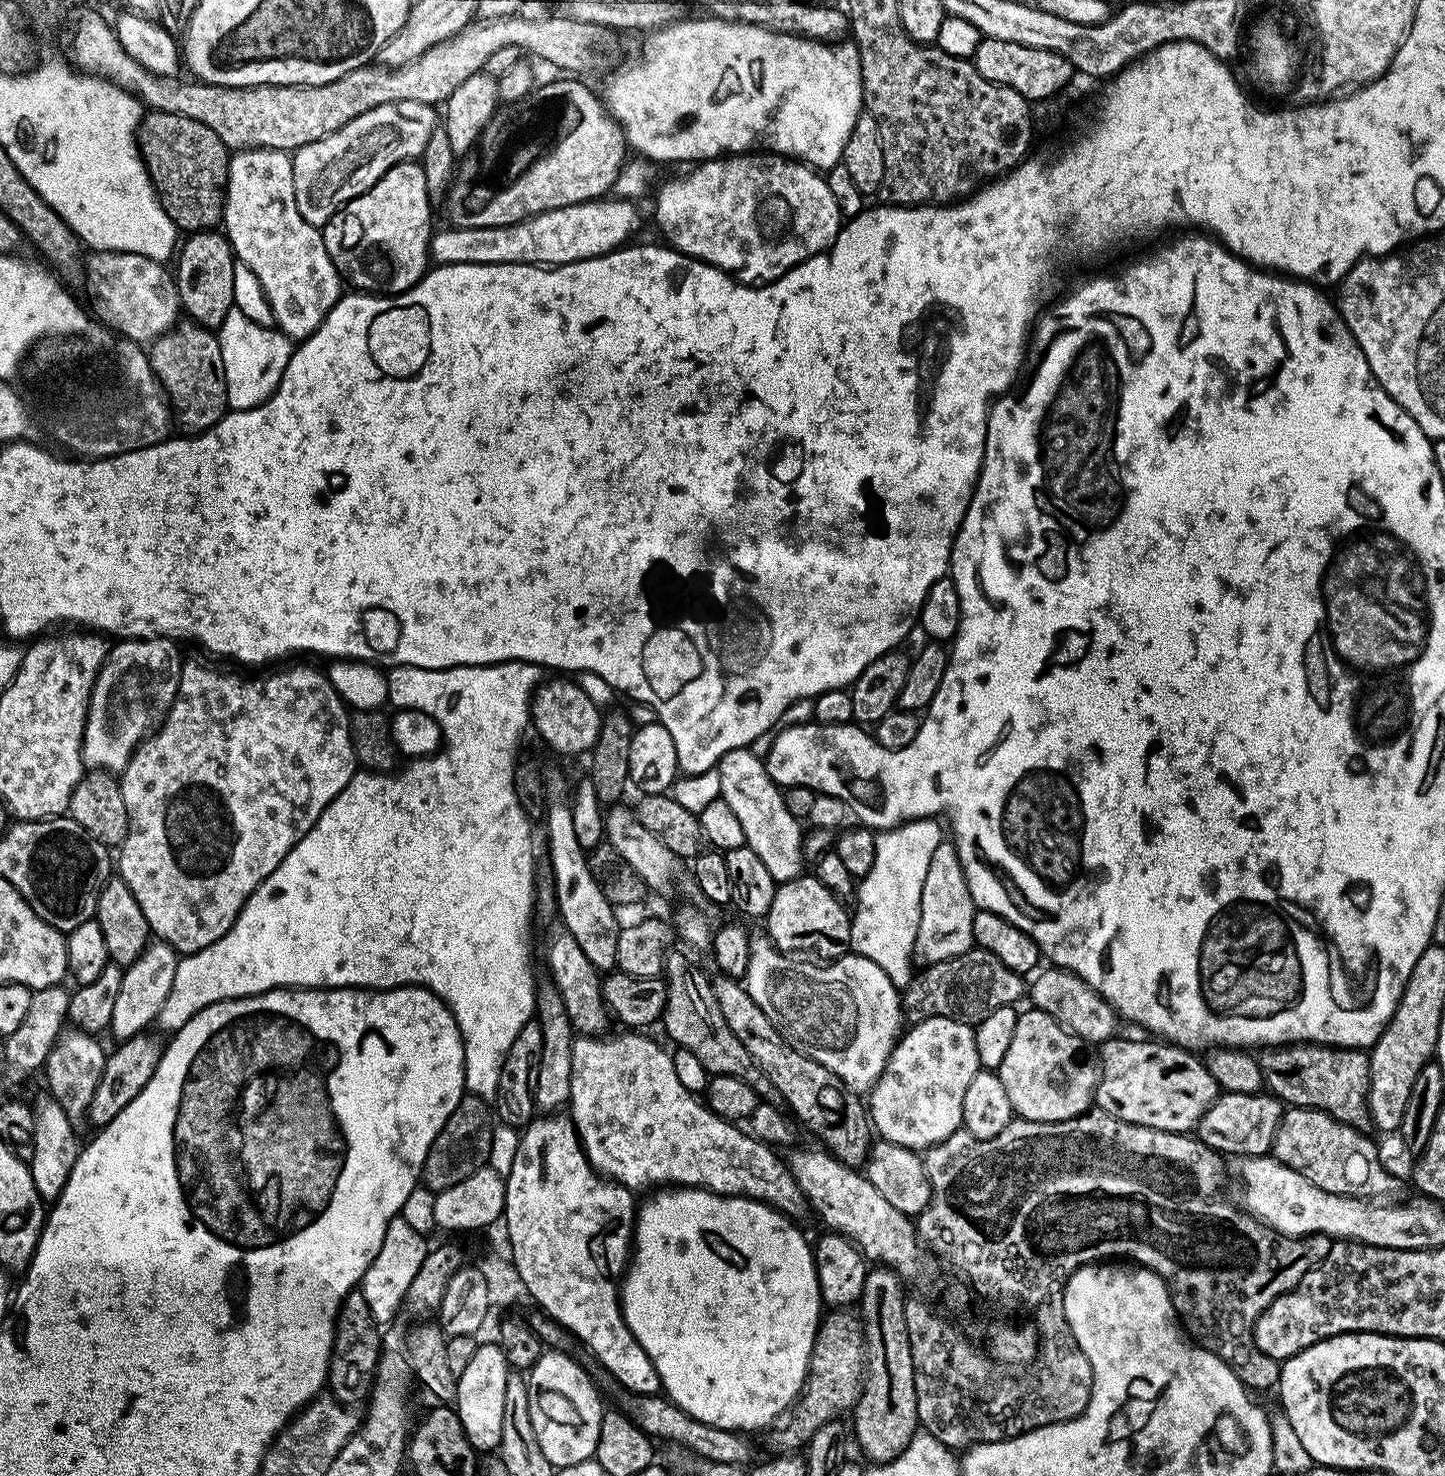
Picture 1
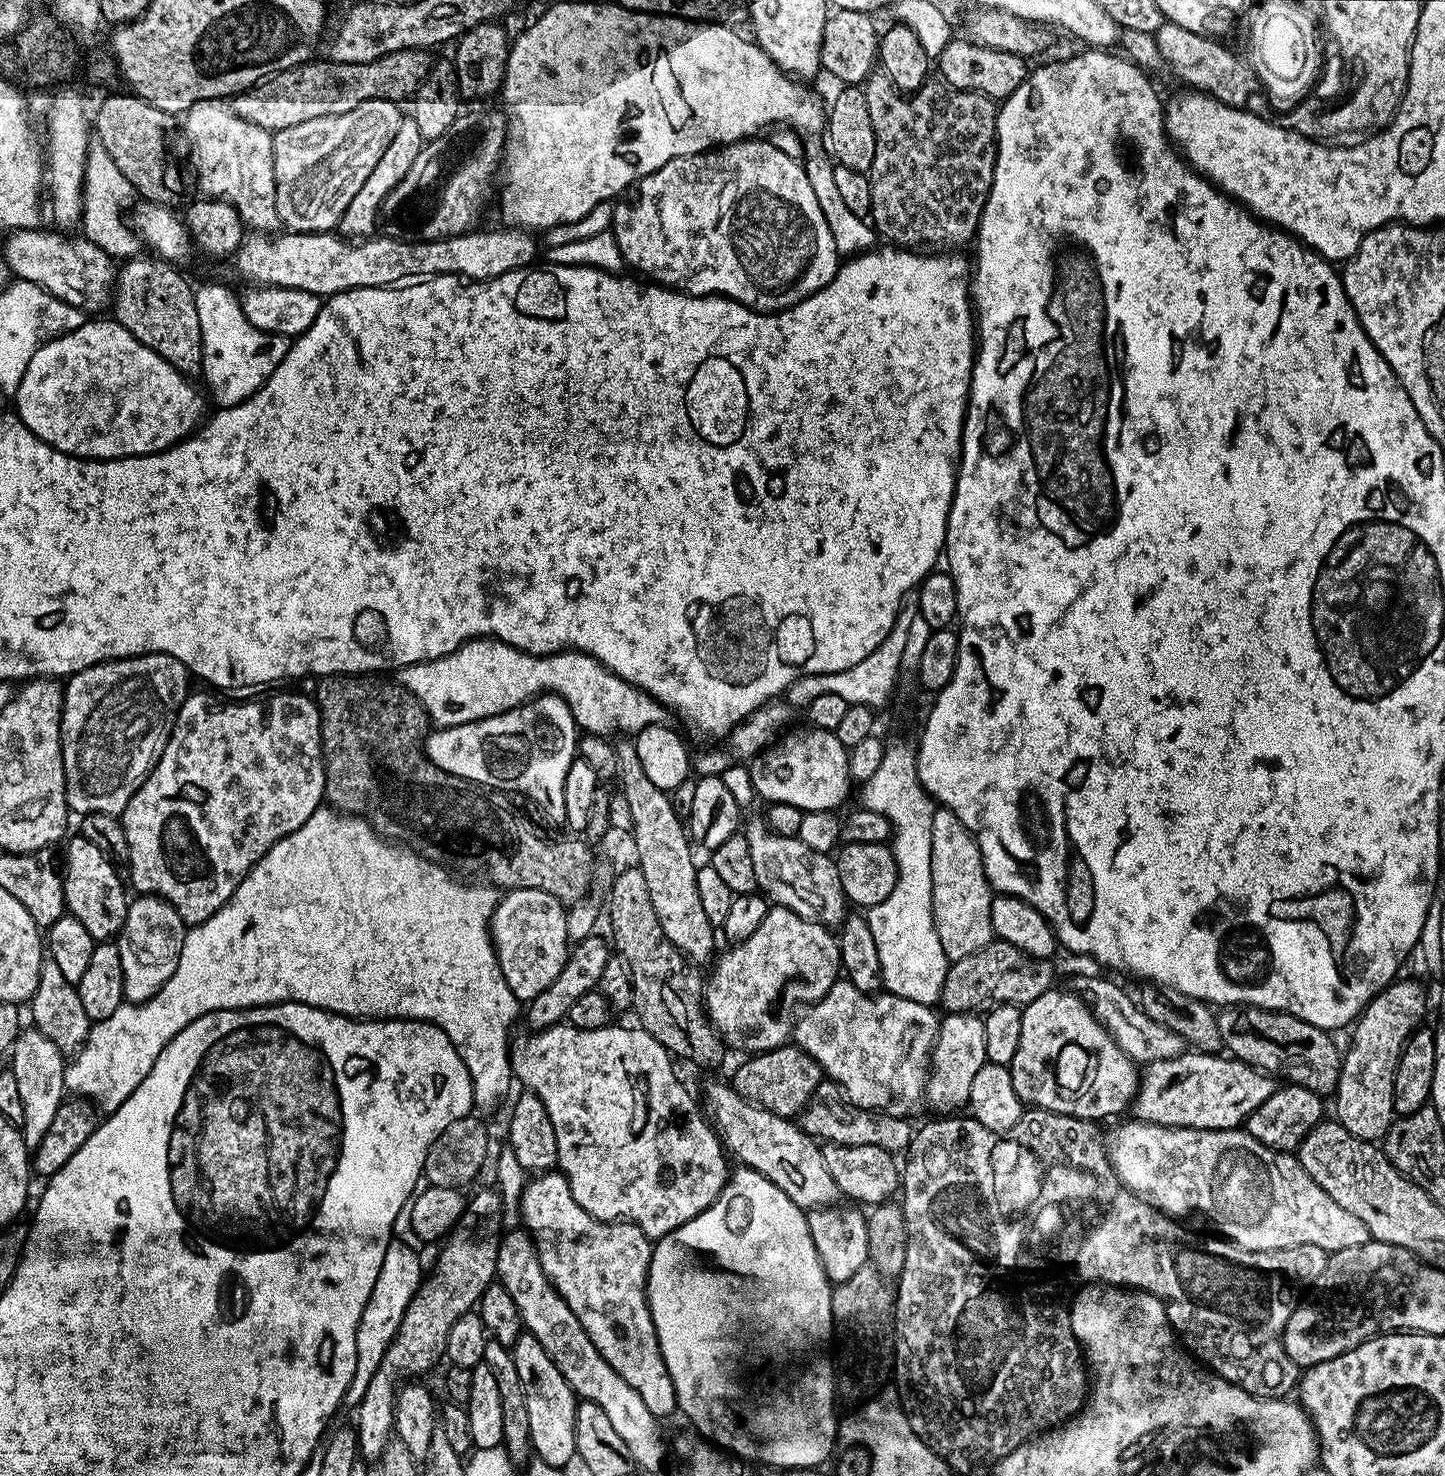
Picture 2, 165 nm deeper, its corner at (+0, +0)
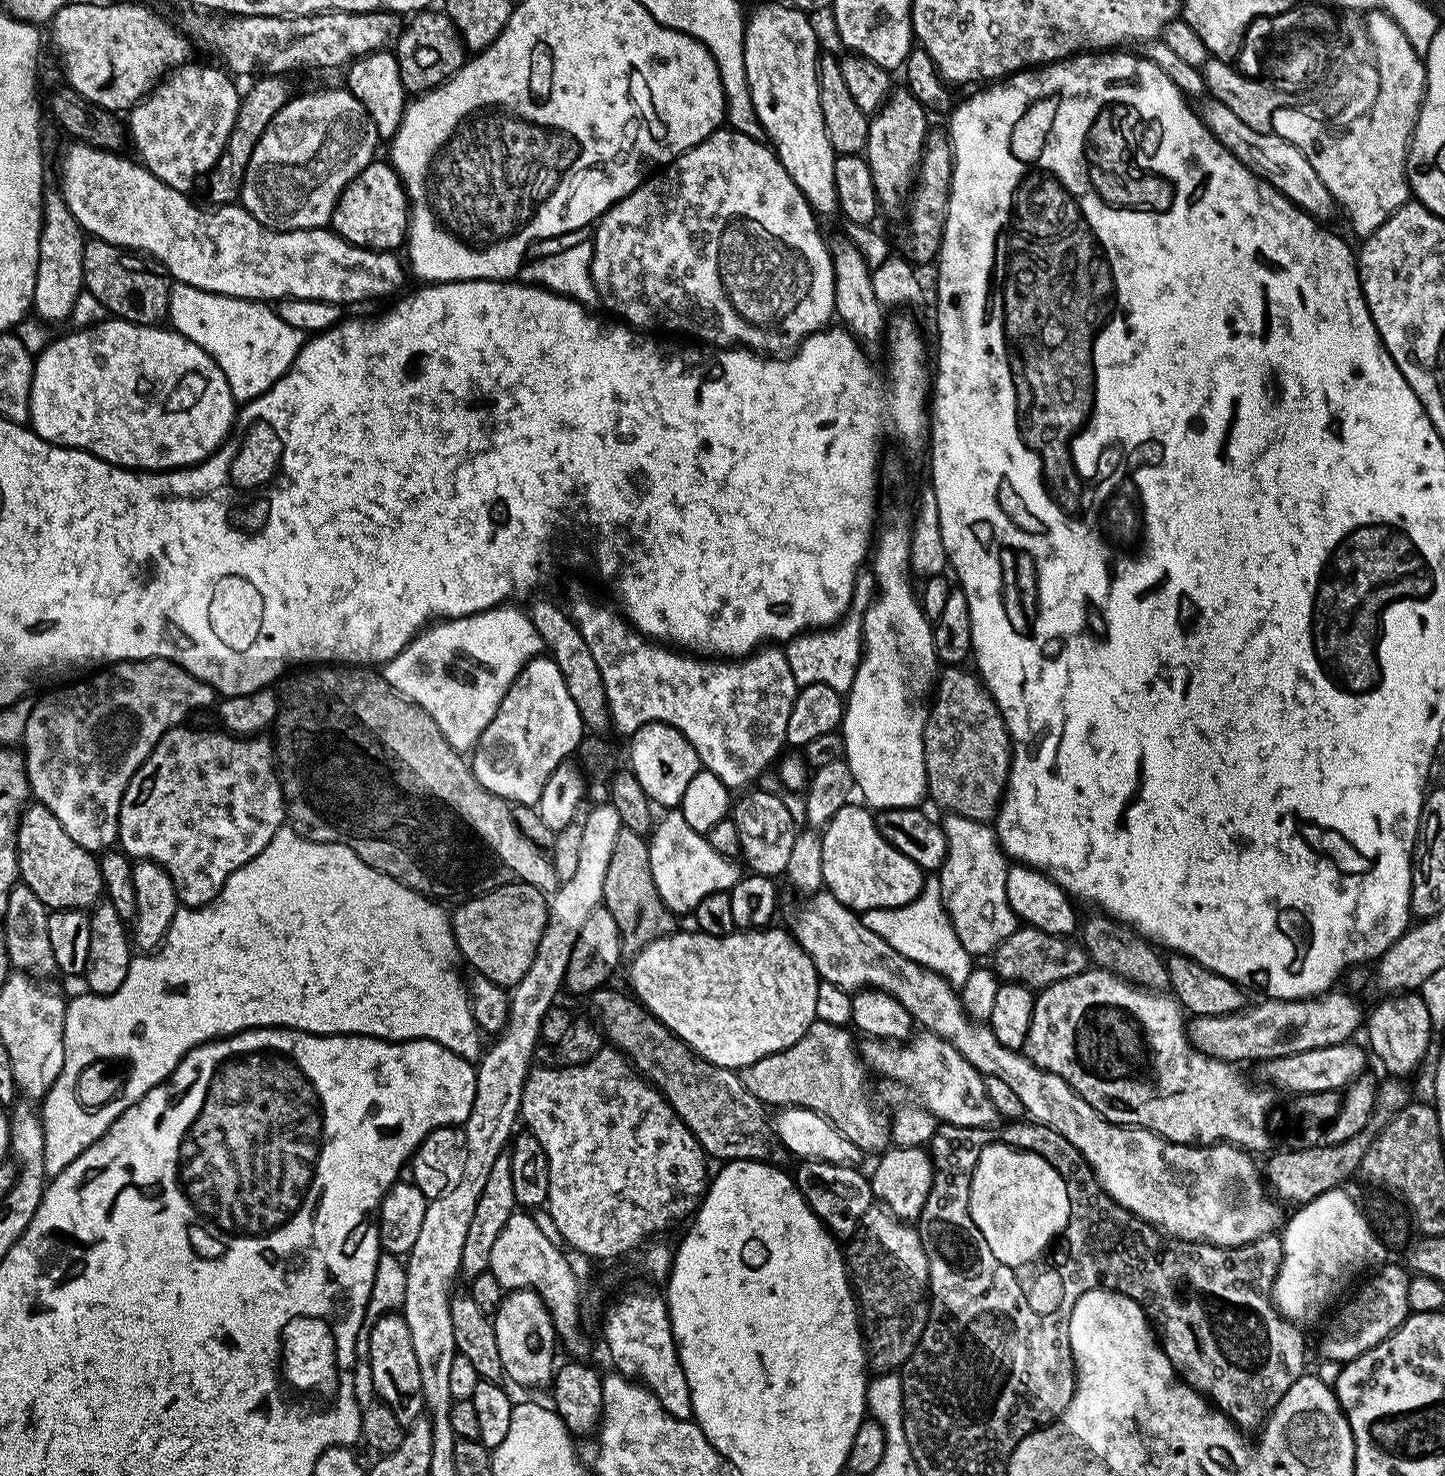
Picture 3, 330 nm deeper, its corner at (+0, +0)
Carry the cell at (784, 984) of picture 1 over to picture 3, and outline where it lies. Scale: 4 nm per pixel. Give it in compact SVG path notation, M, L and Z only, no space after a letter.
M920 1030L900 1043L864 1038L859 1041L858 1051L860 1059L875 1075L877 1072L885 1076L885 1081L903 1084L932 1111L937 1121L967 1128L991 1128L997 1123L994 1102L986 1094L980 1071L966 1062L953 1044L933 1032Z

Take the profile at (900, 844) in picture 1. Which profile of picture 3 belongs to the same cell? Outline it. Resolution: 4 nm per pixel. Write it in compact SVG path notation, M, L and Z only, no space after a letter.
M932 874L924 881L924 889L906 906L897 908L879 908L863 913L863 922L867 928L874 930L878 938L882 938L898 954L918 962L923 968L929 968L959 990L963 988L966 978L970 978L974 967L974 958L958 942L958 934L954 934L954 926L944 909L939 875Z

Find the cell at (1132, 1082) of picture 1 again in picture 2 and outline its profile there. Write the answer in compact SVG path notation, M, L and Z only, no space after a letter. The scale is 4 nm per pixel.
M1185 1050L1178 1058L1166 1058L1143 1065L1130 1112L1143 1124L1161 1124L1167 1128L1240 1128L1248 1115L1258 1110L1258 1106L1262 1106L1262 1102L1266 1102L1266 1098L1270 1098L1277 1087L1277 1077L1260 1072L1246 1062L1224 1054Z

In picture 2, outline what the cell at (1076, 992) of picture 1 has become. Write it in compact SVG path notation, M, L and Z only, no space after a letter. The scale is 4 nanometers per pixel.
M1076 976L1070 988L1096 1015L1096 1021L1112 1035L1114 1042L1118 1042L1121 1050L1137 1065L1160 1062L1166 1058L1178 1058L1185 1052L1184 1040L1178 1034L1174 1034L1174 1030L1162 1026L1162 1022L1154 1022L1154 1018L1147 1016L1138 1007L1135 999L1129 993L1127 996L1114 981L1107 980L1104 976Z

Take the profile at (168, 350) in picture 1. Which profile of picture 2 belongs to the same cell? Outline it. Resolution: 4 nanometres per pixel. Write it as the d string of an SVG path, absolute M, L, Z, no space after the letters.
M128 258L119 265L114 285L114 305L116 304L114 318L122 327L130 330L130 334L134 334L138 342L150 346L150 350L166 358L166 362L170 362L170 366L174 366L179 372L199 373L204 362L204 354L202 326L198 326L198 306L193 285L188 285L187 278L176 269L179 267L175 263L159 258L144 259Z

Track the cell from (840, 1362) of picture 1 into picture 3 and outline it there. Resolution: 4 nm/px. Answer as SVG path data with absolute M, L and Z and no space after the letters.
M874 1202L862 1214L856 1233L846 1244L848 1279L858 1305L860 1331L864 1333L864 1350L868 1368L873 1373L896 1372L914 1354L928 1321L930 1293L928 1291L928 1259L919 1231L909 1221L900 1220L879 1202Z

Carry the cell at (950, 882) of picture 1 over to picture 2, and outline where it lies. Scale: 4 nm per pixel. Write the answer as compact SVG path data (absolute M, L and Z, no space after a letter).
M937 807L934 814L934 826L930 830L930 878L932 879L932 917L934 930L938 934L938 942L942 942L942 950L951 962L958 958L966 958L966 954L974 954L982 950L994 937L990 926L990 902L994 889L988 883L986 870L982 862L980 847L971 830L963 824L949 808Z

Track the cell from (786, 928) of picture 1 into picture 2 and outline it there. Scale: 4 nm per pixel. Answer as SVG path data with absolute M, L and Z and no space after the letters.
M772 906L750 938L715 957L716 969L704 985L704 1006L729 1049L759 1054L789 1043L796 1007L823 1001L841 975L840 942L828 932L825 925L802 918L794 910Z

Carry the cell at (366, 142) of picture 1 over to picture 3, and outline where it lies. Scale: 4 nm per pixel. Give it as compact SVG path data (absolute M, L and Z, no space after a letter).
M343 87L340 88L332 88L329 92L308 92L305 96L293 95L291 99L289 99L288 104L282 106L282 110L278 110L278 114L274 114L274 118L270 122L270 126L266 126L262 138L258 138L258 142L254 146L254 154L250 154L250 166L246 166L246 170L244 171L244 181L242 182L239 203L262 226L275 228L278 232L293 232L294 230L325 227L332 219L334 206L338 202L341 190L343 190L367 164L372 163L374 157L377 155L376 143L378 143L378 137L376 135L376 127L370 118L370 114L365 110L362 106L362 102L355 94L345 90Z

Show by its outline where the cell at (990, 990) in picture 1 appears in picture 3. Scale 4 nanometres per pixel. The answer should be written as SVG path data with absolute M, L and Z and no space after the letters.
M1018 926L1014 934L1010 934L1010 938L1006 938L1006 942L991 953L990 967L1001 981L1024 984L1033 990L1048 988L1054 982L1062 982L1062 978L1082 974L1089 967L1090 961L1083 943L1076 941L1075 944L1074 941L1067 936L1051 936L1037 928Z

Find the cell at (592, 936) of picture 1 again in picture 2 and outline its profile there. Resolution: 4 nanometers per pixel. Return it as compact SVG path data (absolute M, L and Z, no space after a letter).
M541 694L509 712L437 728L424 739L424 753L438 770L505 794L524 792L545 817L564 824L566 770L578 756L578 720L561 696Z

